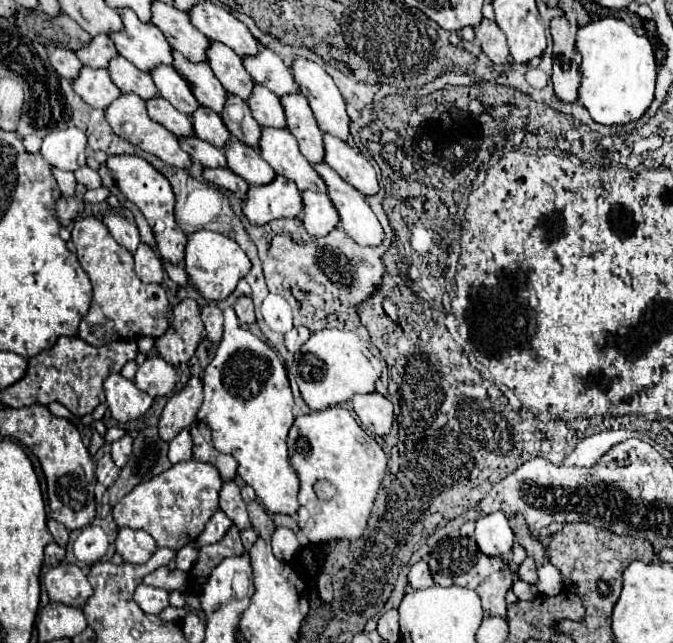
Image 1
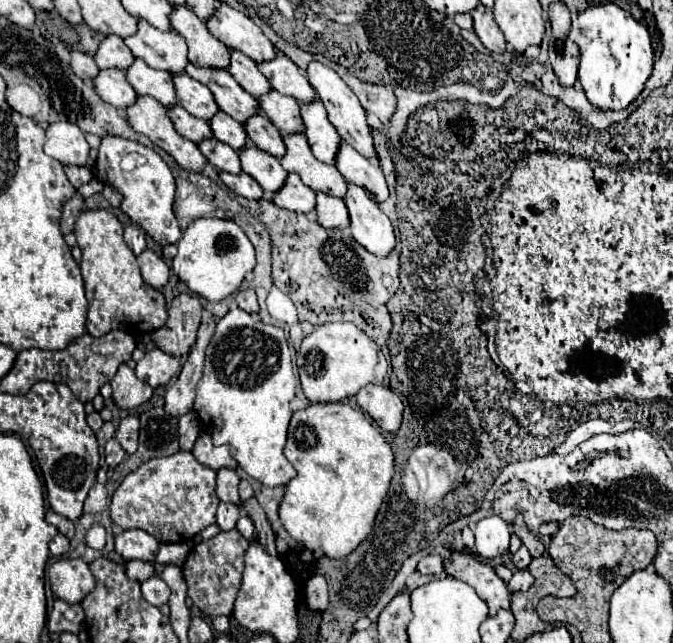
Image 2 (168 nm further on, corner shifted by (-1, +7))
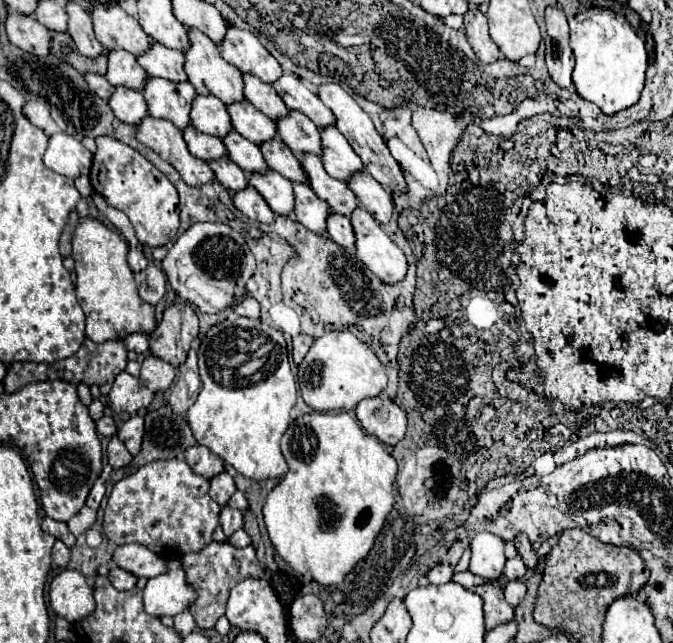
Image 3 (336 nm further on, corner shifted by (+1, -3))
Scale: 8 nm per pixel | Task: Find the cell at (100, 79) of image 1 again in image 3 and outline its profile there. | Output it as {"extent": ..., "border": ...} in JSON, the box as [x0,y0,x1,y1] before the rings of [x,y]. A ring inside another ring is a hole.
{"extent":[110,88,148,126],"border":[[[116,88],[110,98],[110,108],[114,116],[126,124],[138,126],[144,116],[148,116],[148,104],[144,102],[144,94],[130,88]]]}

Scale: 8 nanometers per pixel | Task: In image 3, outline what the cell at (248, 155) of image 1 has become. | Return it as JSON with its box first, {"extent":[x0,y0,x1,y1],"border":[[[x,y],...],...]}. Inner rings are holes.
{"extent":[248,170,294,216],"border":[[[268,170],[266,174],[248,174],[248,180],[276,214],[288,216],[294,210],[294,190],[288,178],[280,176],[274,170]]]}

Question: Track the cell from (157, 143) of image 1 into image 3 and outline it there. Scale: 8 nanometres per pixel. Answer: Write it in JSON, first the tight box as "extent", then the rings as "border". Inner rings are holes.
{"extent":[136,116,214,186],"border":[[[146,116],[142,124],[136,126],[136,138],[154,150],[162,160],[170,162],[182,176],[182,180],[190,186],[202,186],[214,182],[214,172],[208,162],[198,160],[188,152],[188,146],[182,138],[182,130],[176,128],[168,120],[156,120]]]}

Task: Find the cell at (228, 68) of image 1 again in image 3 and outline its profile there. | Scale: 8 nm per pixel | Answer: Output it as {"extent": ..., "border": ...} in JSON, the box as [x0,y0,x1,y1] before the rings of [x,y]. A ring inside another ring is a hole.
{"extent":[244,74,290,120],"border":[[[244,74],[244,96],[254,108],[264,112],[272,120],[284,118],[284,114],[290,114],[290,108],[276,94],[276,90],[252,74]]]}

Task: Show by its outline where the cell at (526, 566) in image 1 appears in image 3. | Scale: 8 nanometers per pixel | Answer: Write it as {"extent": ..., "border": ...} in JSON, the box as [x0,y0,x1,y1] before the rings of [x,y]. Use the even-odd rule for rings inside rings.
{"extent":[504,556,526,580],"border":[[[516,556],[516,558],[512,558],[512,560],[506,562],[504,576],[506,576],[508,580],[520,580],[520,578],[526,576],[526,566],[524,566],[524,562],[522,562],[520,556]]]}

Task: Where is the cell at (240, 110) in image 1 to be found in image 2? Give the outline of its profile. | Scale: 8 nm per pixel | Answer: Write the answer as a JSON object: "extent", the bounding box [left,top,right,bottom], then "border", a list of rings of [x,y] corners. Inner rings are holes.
{"extent":[244,112,286,158],"border":[[[256,112],[254,116],[250,116],[250,120],[244,122],[244,130],[248,134],[248,138],[264,152],[276,156],[276,158],[282,158],[284,152],[286,152],[286,146],[282,142],[282,136],[280,132],[274,128],[274,124],[262,114],[262,112]]]}

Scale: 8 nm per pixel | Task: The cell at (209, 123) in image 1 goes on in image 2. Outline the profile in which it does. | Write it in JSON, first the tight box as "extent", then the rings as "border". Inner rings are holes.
{"extent":[208,112,248,150],"border":[[[216,112],[208,120],[208,124],[210,124],[210,130],[212,130],[214,138],[232,146],[234,150],[240,150],[248,140],[248,136],[244,132],[244,126],[240,122],[236,122],[234,118],[230,118],[226,112]]]}

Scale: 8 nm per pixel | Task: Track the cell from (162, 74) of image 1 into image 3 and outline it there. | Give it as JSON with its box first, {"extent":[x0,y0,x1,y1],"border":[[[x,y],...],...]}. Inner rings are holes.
{"extent":[190,96,234,138],"border":[[[196,96],[190,116],[194,128],[216,138],[224,138],[224,134],[234,130],[226,104],[216,96]]]}

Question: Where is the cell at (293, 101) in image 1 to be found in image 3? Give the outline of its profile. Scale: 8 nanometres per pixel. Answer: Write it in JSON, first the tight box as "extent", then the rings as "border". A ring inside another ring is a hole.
{"extent":[322,128,364,182],"border":[[[324,128],[322,130],[322,162],[326,172],[342,182],[348,182],[352,174],[364,170],[362,160],[356,156],[348,140],[334,128]]]}

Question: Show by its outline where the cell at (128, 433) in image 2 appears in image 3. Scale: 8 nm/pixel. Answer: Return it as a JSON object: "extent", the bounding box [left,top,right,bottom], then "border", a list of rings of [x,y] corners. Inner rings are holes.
{"extent":[118,412,144,456],"border":[[[144,412],[134,414],[130,420],[126,420],[122,424],[122,428],[118,430],[118,438],[126,444],[126,448],[130,450],[132,456],[136,456],[140,452],[140,444],[142,444],[142,436],[144,436]]]}

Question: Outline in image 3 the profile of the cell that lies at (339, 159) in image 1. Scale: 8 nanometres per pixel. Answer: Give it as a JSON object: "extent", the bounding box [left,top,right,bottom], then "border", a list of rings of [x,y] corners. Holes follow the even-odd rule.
{"extent":[348,172,394,224],"border":[[[356,172],[348,180],[348,186],[360,200],[362,208],[368,210],[380,224],[390,222],[394,212],[394,202],[392,194],[380,182],[376,182],[368,172]]]}

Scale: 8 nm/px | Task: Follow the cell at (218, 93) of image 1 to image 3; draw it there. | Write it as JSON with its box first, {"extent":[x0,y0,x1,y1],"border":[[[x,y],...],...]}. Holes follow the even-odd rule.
{"extent":[228,100,276,144],"border":[[[248,100],[228,106],[234,130],[254,144],[264,144],[276,136],[276,122],[256,110]]]}

